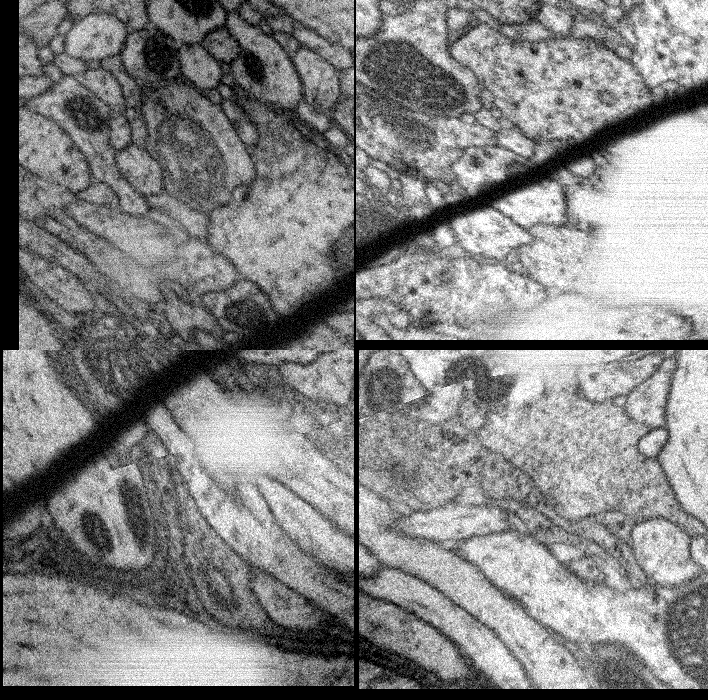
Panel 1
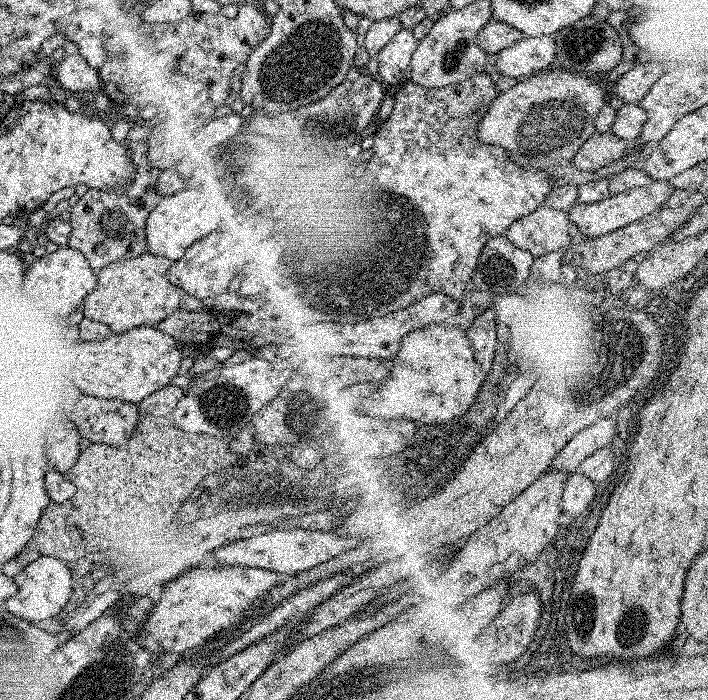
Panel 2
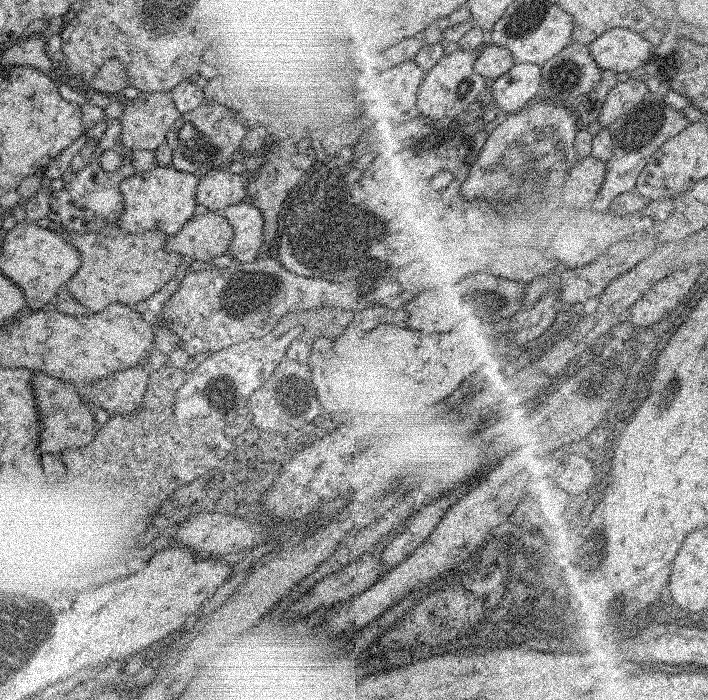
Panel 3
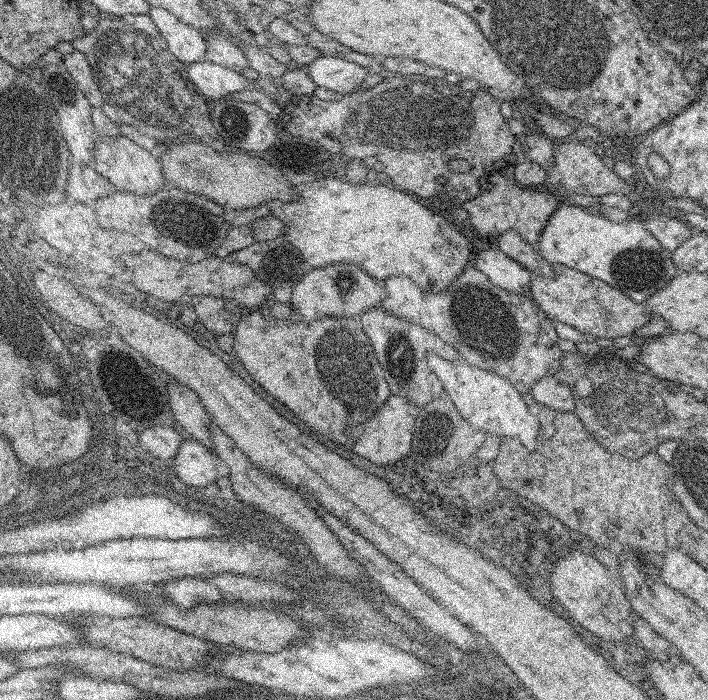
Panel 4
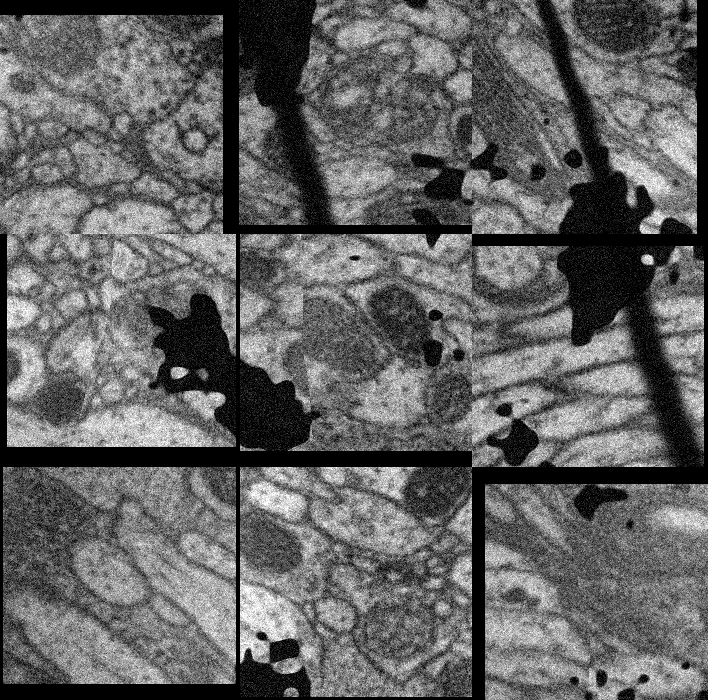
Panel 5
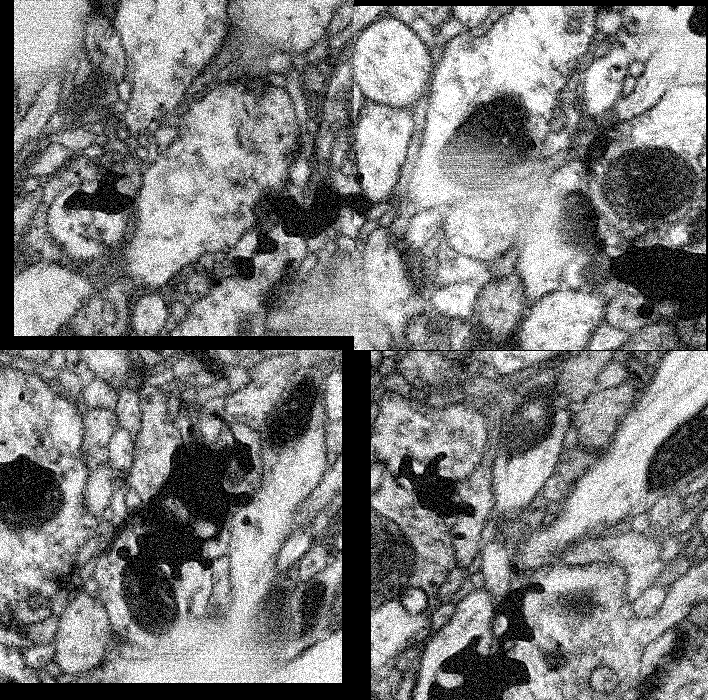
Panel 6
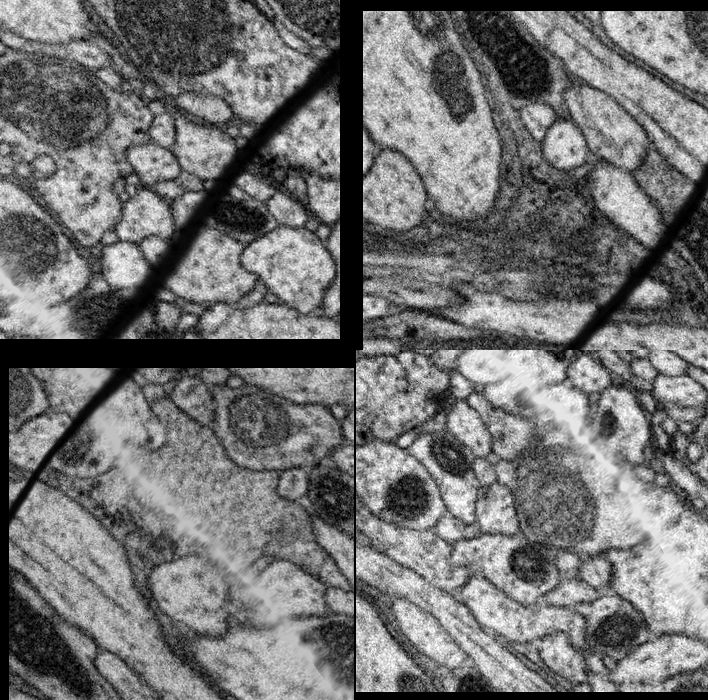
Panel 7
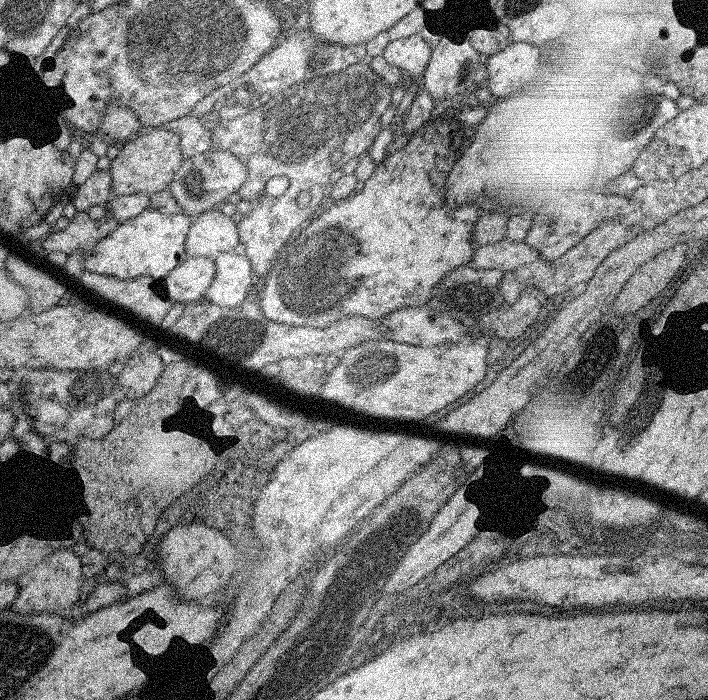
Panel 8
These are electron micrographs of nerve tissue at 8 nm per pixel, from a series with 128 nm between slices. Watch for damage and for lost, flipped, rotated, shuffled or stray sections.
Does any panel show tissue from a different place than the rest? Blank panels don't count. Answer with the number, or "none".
6

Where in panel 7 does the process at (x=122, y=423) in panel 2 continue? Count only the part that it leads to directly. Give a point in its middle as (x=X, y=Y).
(x=192, y=396)

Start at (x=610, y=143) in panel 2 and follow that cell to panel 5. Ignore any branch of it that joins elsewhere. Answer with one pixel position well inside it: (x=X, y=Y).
(x=352, y=177)

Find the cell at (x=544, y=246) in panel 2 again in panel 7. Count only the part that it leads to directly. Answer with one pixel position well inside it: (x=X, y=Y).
(x=570, y=594)

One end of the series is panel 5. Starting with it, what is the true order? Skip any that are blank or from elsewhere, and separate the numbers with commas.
5, 4, 7, 8, 3, 1, 2

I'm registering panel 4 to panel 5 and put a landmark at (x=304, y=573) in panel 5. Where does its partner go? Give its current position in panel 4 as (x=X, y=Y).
(x=530, y=352)

